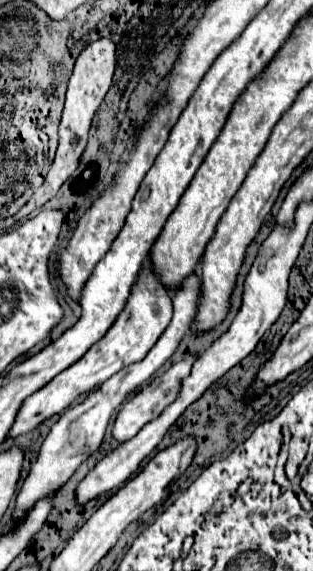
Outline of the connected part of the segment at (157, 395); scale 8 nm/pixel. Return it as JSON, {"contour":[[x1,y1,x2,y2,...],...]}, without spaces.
{"contour":[[189,354,185,360,173,364,163,376,153,378,141,392,137,392,131,400,127,400,127,402,121,406,121,410,119,410,119,414,117,414,117,418,115,418,113,436,115,436,119,442,131,440,147,422,151,422,153,418,157,418,169,404,173,404,173,402,177,400,179,390,181,390,181,382,189,376,189,370,193,368,193,362,195,362,197,358,199,358,199,354]]}

